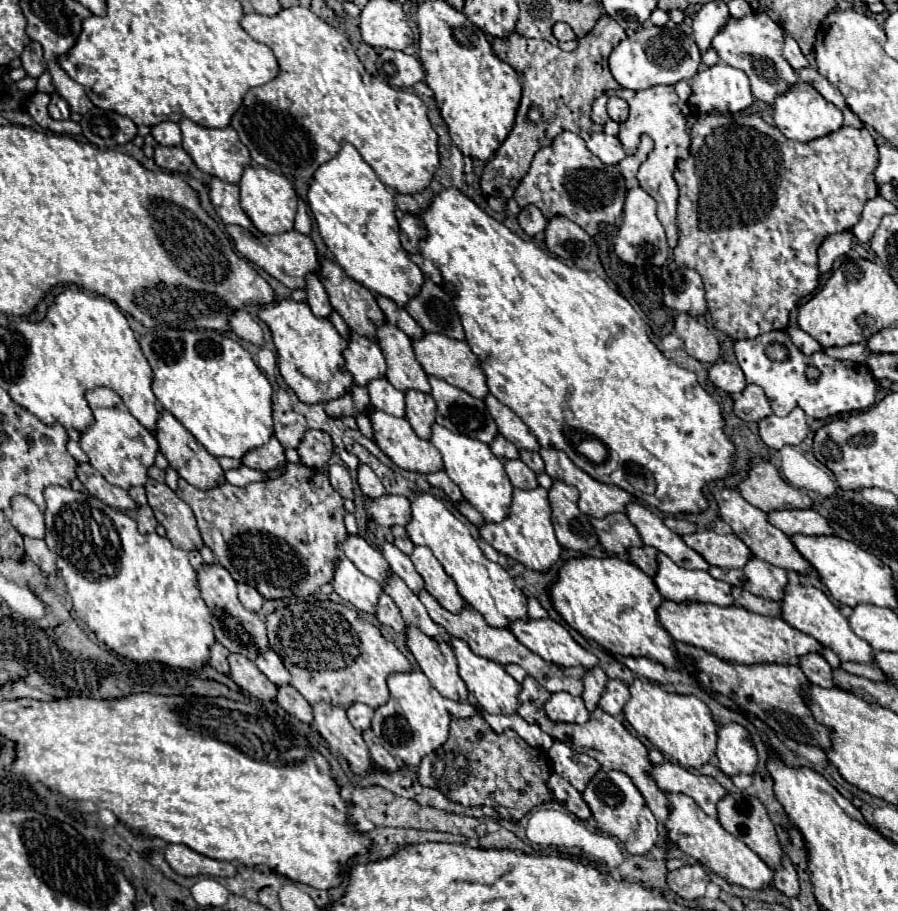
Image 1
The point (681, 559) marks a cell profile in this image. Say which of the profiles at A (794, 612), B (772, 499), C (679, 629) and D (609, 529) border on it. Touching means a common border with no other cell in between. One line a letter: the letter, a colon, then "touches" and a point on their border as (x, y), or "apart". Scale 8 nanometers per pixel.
A: apart
B: apart
C: apart
D: touches (635, 527)

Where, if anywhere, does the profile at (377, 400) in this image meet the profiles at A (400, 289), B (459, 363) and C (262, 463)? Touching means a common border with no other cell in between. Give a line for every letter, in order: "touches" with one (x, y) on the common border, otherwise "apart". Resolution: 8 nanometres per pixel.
A: apart
B: apart
C: apart

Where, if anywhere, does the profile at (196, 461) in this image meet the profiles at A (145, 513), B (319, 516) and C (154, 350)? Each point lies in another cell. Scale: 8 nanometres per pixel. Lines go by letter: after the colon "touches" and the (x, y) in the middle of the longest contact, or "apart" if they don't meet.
A: apart
B: touches (200, 488)
C: touches (189, 432)

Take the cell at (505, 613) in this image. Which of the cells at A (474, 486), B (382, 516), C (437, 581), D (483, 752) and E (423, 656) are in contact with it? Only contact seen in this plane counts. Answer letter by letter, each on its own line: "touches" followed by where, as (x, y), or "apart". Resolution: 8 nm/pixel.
A: apart
B: touches (411, 511)
C: touches (444, 570)
D: apart
E: apart

